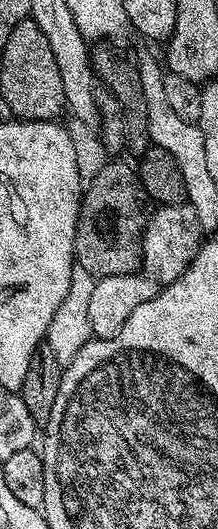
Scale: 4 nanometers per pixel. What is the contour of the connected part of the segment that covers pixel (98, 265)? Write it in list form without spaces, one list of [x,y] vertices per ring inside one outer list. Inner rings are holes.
[[[104,162],[100,166],[100,171],[96,173],[91,179],[91,184],[88,182],[86,184],[85,190],[79,200],[79,220],[77,221],[77,229],[75,230],[75,261],[78,266],[84,267],[91,276],[102,277],[104,275],[113,274],[129,274],[134,272],[136,268],[140,266],[141,256],[143,254],[143,229],[145,226],[145,215],[137,211],[137,207],[133,204],[133,193],[131,190],[127,189],[124,191],[124,185],[132,185],[132,187],[138,186],[139,176],[137,174],[136,168],[131,165],[126,167],[111,167],[108,162]]]

